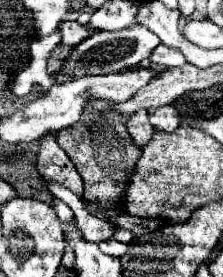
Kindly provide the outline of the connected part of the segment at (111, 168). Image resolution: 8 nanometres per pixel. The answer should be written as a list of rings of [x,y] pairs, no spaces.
[[[107,101],[87,103],[79,123],[57,133],[57,143],[69,155],[69,159],[77,167],[79,175],[83,177],[85,201],[91,203],[93,207],[97,207],[97,211],[103,215],[103,219],[107,219],[115,227],[131,231],[135,237],[153,233],[153,231],[161,229],[167,221],[165,219],[139,219],[139,217],[131,217],[131,215],[127,215],[127,211],[123,211],[123,193],[127,193],[127,183],[131,179],[131,171],[135,171],[135,163],[139,161],[141,149],[129,137],[123,119],[113,115],[107,107],[111,107],[111,103],[107,103]]]

